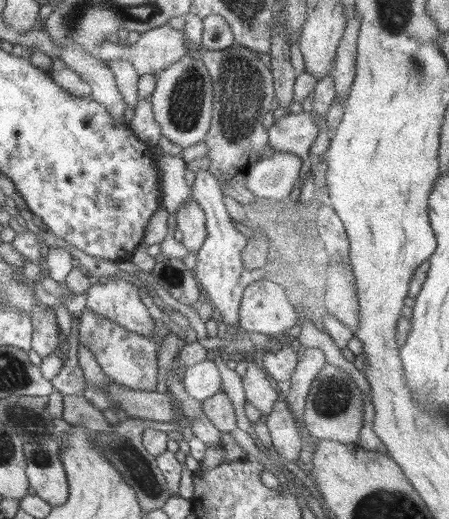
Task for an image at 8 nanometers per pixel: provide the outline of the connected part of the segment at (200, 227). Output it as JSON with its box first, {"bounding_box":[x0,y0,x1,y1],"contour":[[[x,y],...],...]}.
{"bounding_box":[176,198,206,252],"contour":[[[195,198],[182,203],[176,213],[176,223],[183,234],[180,242],[191,252],[197,252],[206,238],[206,217]]]}

